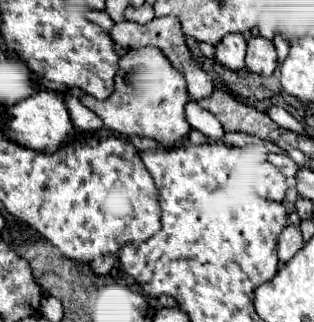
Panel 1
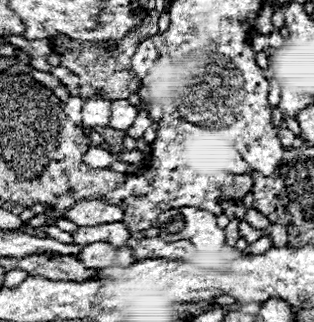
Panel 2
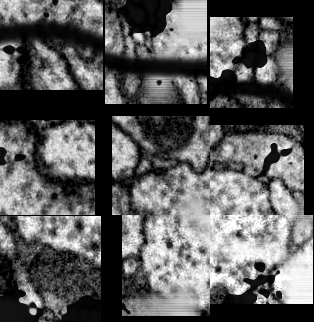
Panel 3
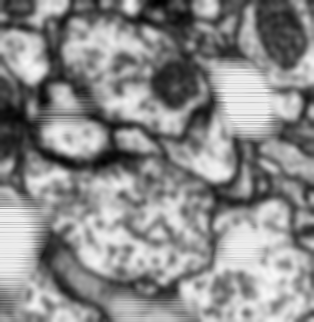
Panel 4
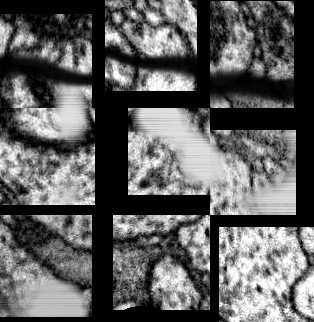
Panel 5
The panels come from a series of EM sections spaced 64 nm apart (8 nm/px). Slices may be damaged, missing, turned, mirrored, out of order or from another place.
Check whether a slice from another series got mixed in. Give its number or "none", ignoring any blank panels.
2

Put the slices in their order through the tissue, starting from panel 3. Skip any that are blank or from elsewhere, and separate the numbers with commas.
3, 1, 5, 4

